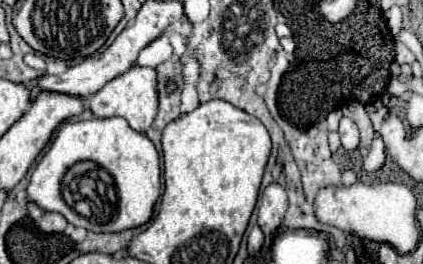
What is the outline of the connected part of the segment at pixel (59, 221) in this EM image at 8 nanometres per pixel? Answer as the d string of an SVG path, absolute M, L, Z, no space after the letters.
M29 203L29 215L43 233L63 233L63 229L67 227L67 221L63 215L41 211L41 207L37 207L35 203Z

